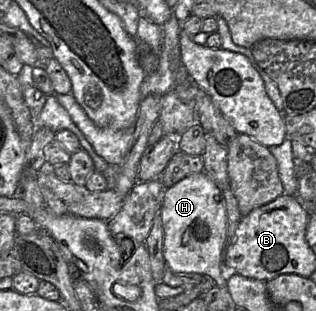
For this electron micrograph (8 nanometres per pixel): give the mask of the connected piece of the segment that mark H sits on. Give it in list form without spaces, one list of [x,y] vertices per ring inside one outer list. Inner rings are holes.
[[[204,171],[196,174],[191,174],[183,178],[173,186],[166,188],[163,204],[161,207],[161,219],[164,230],[163,256],[166,262],[166,267],[178,273],[195,273],[204,275],[205,277],[211,277],[214,280],[214,282],[218,282],[218,277],[220,276],[221,272],[223,272],[223,276],[226,280],[228,279],[229,275],[234,274],[228,273],[227,268],[223,263],[224,252],[227,246],[227,216],[222,190]]]

